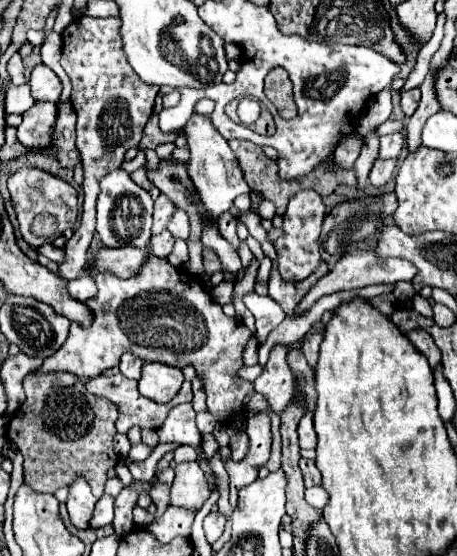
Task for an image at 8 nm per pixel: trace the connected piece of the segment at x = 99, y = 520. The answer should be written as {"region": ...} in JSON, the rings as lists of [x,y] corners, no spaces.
{"region":[[[103,495],[97,501],[95,515],[91,519],[91,527],[103,527],[103,525],[109,525],[113,521],[113,503],[115,503],[115,499],[109,495]]]}

